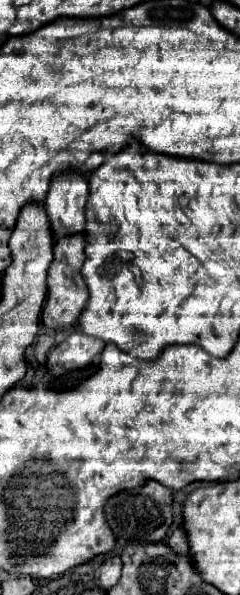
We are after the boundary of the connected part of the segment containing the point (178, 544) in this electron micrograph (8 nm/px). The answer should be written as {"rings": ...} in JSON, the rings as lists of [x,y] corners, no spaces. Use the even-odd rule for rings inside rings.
{"rings":[[[178,526],[170,536],[168,536],[168,546],[172,548],[172,552],[176,552],[178,556],[186,556],[188,554],[188,540],[184,536],[182,526]]]}

